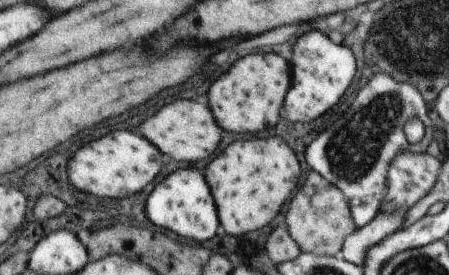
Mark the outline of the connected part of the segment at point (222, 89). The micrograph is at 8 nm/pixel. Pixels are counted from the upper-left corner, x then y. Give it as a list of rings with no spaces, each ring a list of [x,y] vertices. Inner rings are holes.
[[[264,53],[242,57],[224,73],[210,89],[210,105],[218,123],[232,133],[262,133],[270,127],[276,127],[280,121],[280,111],[284,107],[286,93],[292,87],[292,71],[284,57],[278,53]]]

